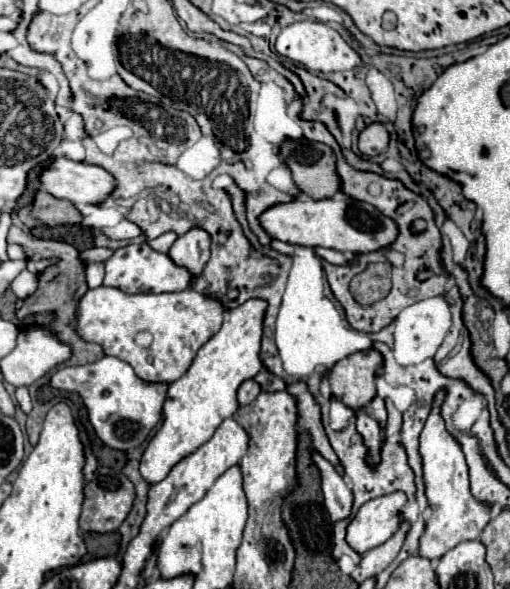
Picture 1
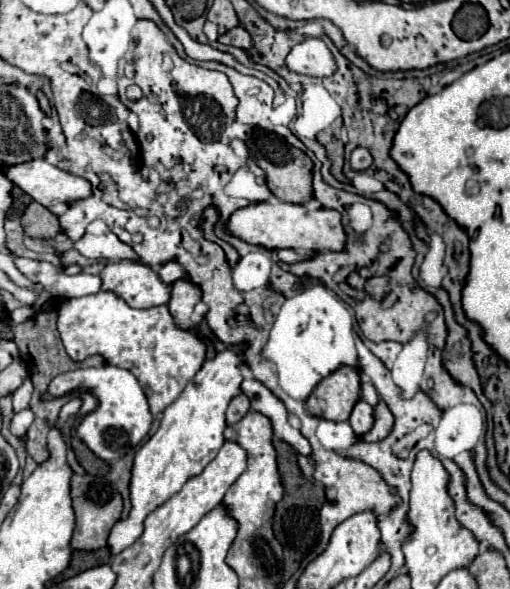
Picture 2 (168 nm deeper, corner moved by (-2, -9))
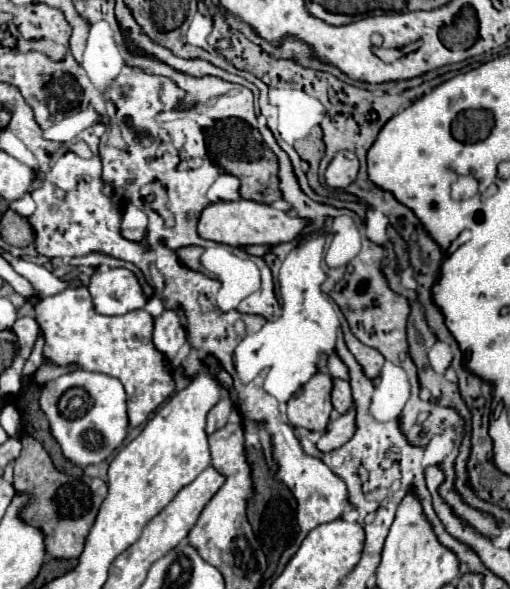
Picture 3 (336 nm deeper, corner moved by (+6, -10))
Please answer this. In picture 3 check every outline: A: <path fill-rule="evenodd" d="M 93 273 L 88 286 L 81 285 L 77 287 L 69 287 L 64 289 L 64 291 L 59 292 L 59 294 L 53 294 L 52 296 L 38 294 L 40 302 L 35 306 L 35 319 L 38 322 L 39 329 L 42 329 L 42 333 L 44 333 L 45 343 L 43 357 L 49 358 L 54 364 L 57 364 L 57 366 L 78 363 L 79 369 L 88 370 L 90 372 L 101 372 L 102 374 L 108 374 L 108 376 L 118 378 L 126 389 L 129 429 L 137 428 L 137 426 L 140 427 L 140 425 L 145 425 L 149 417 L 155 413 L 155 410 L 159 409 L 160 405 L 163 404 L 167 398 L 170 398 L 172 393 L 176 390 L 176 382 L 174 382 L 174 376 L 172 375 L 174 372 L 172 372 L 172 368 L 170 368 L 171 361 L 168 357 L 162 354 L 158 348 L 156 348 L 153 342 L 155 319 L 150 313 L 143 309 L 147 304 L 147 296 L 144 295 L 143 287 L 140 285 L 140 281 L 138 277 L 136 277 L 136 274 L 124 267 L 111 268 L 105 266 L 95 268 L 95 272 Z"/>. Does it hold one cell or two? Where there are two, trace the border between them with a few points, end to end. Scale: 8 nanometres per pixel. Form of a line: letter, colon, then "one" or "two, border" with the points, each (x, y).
A: two, border (87, 286), (93, 306), (100, 313), (117, 315), (132, 309), (142, 309)

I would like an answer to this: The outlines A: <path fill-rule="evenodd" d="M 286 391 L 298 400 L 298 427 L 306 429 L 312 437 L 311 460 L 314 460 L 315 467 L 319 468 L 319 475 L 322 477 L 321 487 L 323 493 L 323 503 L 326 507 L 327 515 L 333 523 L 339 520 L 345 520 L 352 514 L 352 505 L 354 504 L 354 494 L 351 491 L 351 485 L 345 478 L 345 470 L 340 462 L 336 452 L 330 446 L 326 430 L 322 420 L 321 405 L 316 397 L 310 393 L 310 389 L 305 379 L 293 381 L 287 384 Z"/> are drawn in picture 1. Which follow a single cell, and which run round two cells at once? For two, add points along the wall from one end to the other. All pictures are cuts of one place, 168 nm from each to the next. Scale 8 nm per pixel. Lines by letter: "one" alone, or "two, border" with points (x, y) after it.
A: two, border (313, 449), (329, 462), (344, 477)

